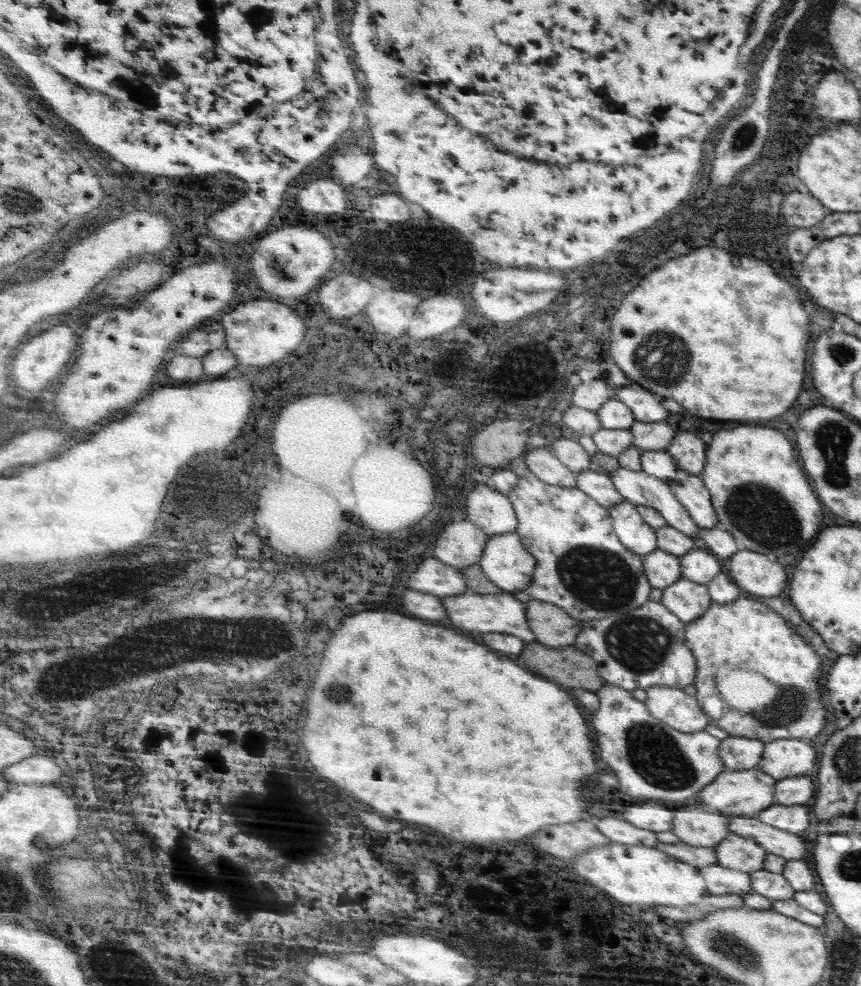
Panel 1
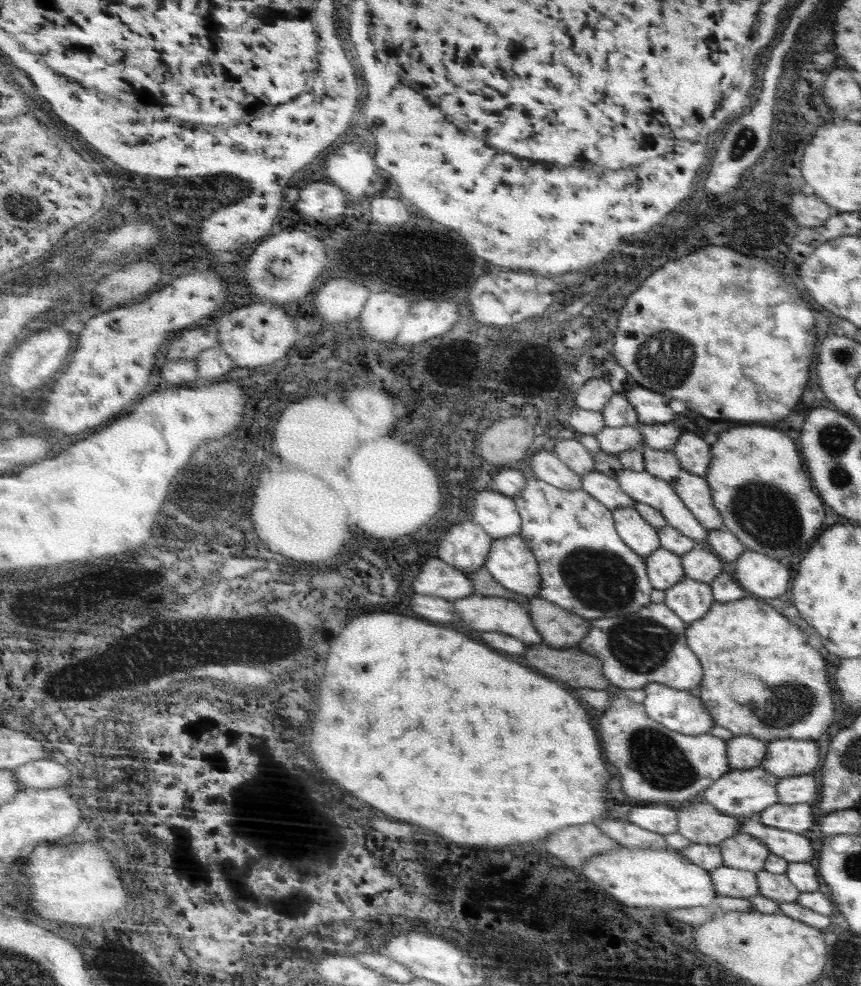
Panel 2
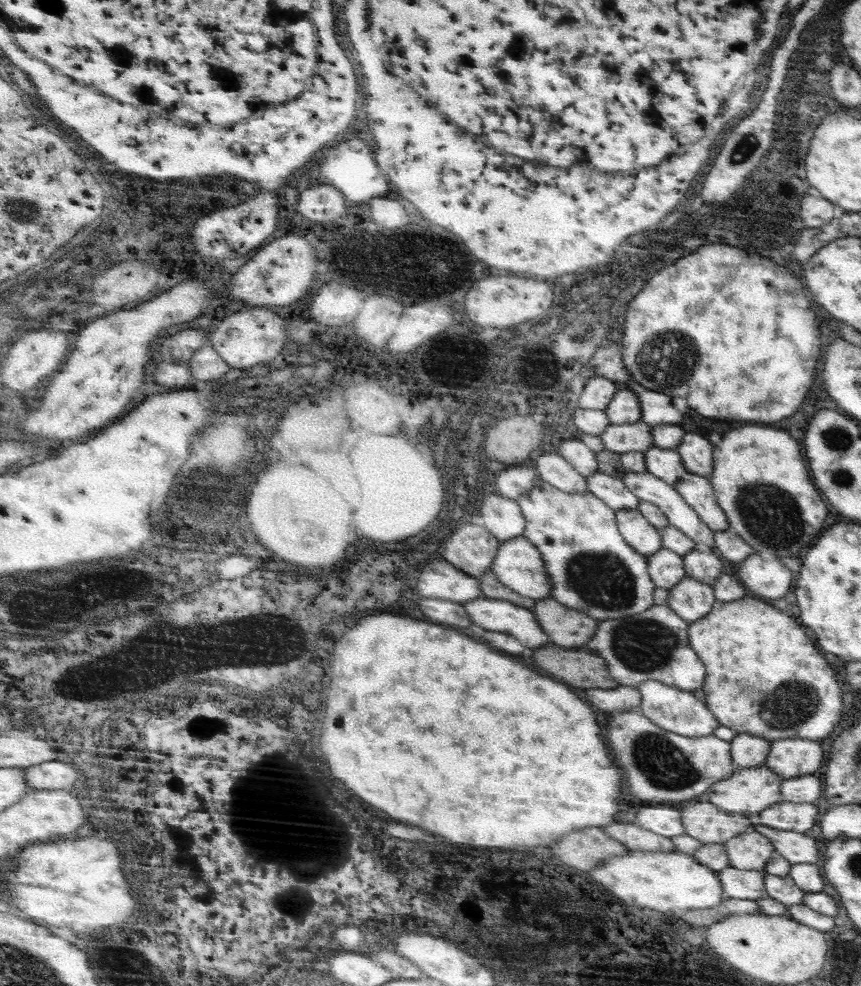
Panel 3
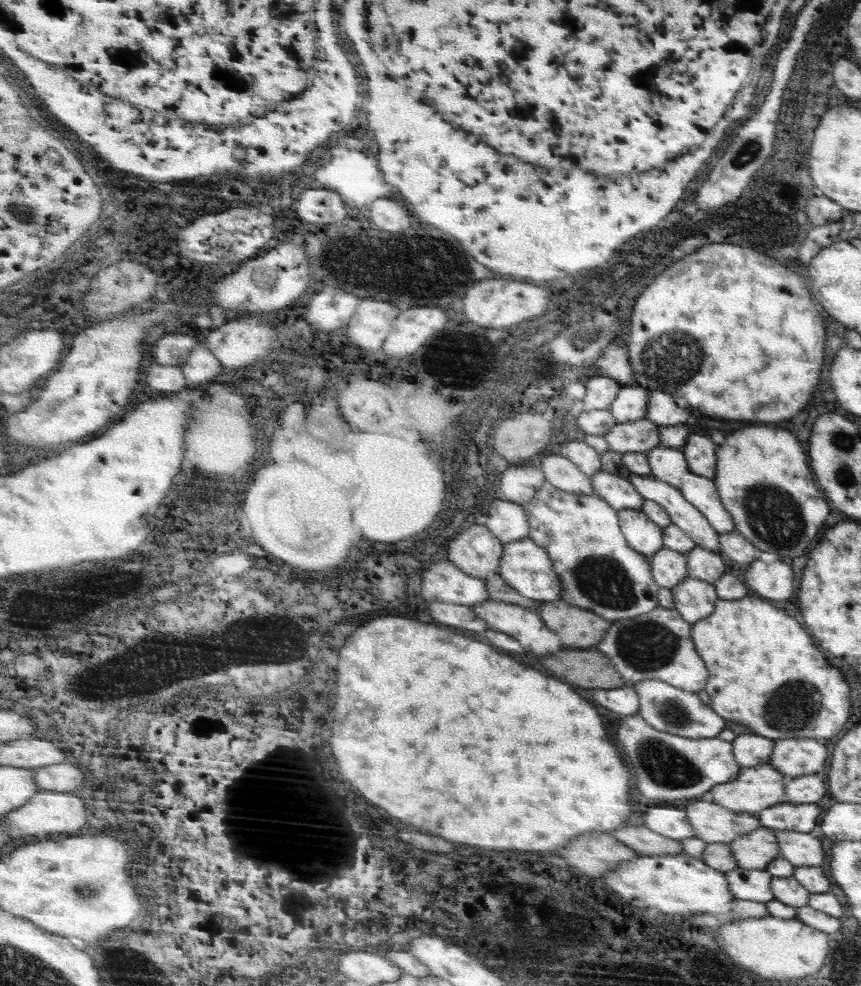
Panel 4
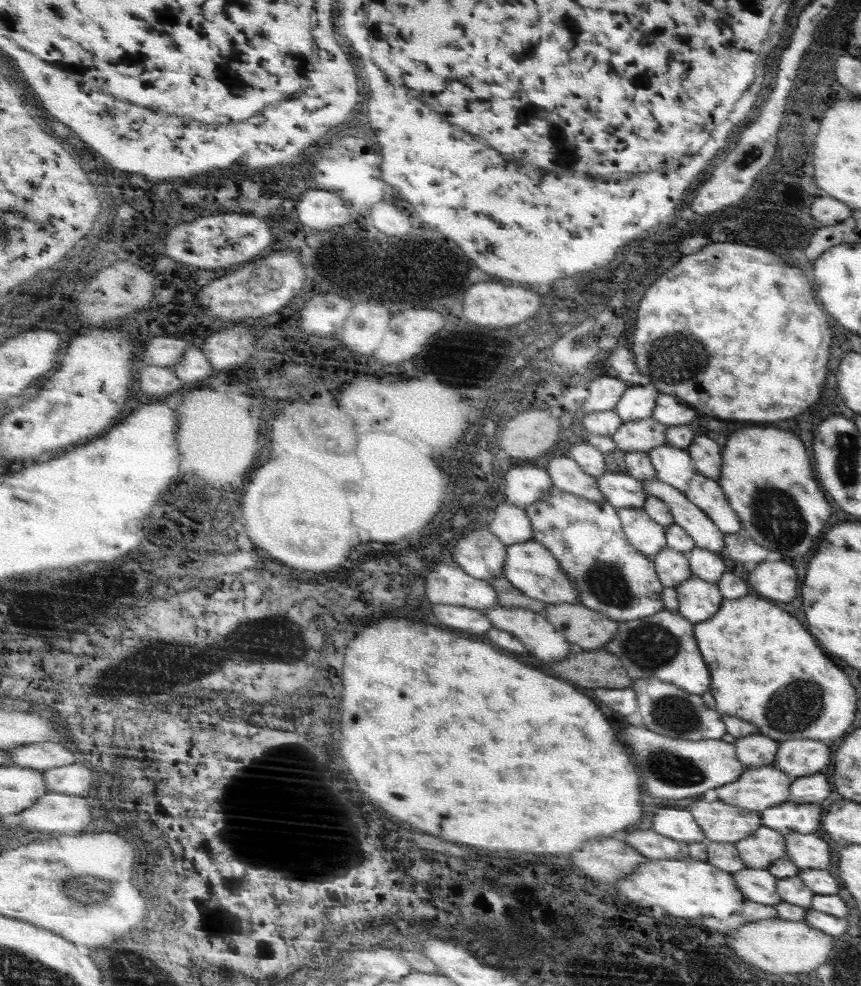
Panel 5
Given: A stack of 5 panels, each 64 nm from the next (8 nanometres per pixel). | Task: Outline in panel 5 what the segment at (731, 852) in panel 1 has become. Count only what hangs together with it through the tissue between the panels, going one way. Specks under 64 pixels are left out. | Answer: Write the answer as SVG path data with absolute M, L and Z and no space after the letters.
M759 826L751 836L739 840L735 848L745 868L753 868L753 870L767 870L769 864L783 858L787 852L783 834L767 826Z

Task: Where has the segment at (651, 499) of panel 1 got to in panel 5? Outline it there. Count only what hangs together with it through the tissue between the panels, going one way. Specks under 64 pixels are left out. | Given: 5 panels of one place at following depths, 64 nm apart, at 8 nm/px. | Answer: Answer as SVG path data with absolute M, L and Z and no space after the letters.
M639 480L647 496L655 496L669 506L673 516L673 524L679 526L691 540L695 548L709 550L709 552L723 552L723 534L713 526L709 516L697 508L691 500L683 496L683 492L675 490L671 484L661 480Z

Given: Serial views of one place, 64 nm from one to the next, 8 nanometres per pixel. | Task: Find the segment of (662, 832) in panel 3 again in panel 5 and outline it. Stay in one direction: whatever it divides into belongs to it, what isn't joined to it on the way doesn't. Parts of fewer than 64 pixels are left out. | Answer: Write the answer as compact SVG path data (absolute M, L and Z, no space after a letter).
M659 808L653 814L651 830L677 840L677 842L705 842L705 836L689 810L673 810L673 808Z

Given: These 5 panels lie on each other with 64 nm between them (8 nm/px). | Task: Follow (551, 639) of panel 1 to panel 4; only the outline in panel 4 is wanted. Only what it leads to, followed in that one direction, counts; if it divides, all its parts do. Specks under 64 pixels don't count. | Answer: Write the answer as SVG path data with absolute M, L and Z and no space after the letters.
M563 600L543 604L539 614L545 618L549 628L561 636L563 648L595 648L611 628L611 622L597 616L595 612L577 606L573 608Z

